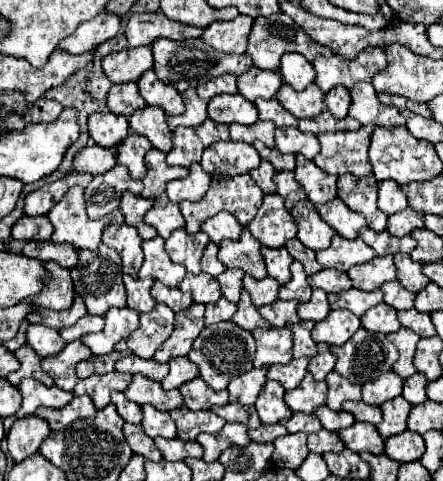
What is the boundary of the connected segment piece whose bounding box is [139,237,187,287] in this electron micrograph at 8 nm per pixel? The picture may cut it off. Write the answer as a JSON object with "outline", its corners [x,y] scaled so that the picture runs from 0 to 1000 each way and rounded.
{"outline":[[[363,493],[323,501],[323,526],[327,526],[327,543],[323,555],[314,559],[314,576],[345,576],[368,584],[381,597],[400,597],[413,576],[418,576],[418,559],[404,547],[391,547],[372,522],[372,501]]]}

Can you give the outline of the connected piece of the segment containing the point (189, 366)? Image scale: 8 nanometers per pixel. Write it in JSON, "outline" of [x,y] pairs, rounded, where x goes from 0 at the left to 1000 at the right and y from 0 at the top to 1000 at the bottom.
{"outline":[[[395,742],[381,751],[381,780],[363,792],[368,809],[404,809],[413,796],[449,784],[449,767],[440,755],[431,755],[422,742]]]}

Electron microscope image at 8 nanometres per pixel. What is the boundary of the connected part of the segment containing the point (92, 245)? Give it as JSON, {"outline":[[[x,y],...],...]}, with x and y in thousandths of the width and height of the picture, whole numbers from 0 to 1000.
{"outline":[[[160,389],[142,414],[106,443],[115,468],[120,468],[120,505],[151,505],[178,518],[205,518],[214,522],[228,505],[228,484],[251,464],[282,464],[278,443],[260,435],[255,443],[237,447],[223,459],[205,459],[192,443],[192,414],[187,414],[187,389]]]}

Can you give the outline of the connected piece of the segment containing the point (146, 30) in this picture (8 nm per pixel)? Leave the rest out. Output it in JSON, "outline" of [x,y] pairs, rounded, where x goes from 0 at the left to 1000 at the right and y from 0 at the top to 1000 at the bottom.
{"outline":[[[305,27],[287,48],[282,77],[291,85],[291,98],[318,98],[318,94],[341,94],[359,77],[413,85],[454,77],[454,69],[458,69],[454,56],[386,44],[368,27],[318,27],[318,31]]]}

